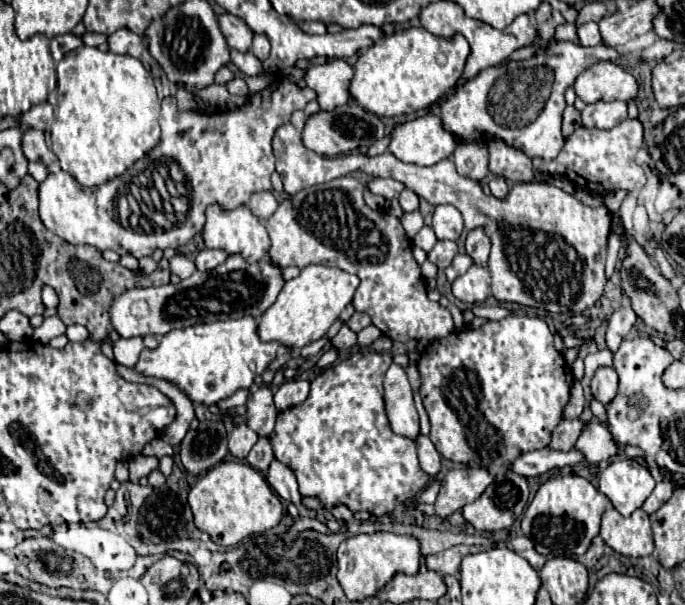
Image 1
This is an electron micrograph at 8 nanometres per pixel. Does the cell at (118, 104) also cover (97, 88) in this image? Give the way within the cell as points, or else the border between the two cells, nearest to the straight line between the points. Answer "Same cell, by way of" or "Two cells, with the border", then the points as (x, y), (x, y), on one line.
Same cell, by way of (105, 100)

